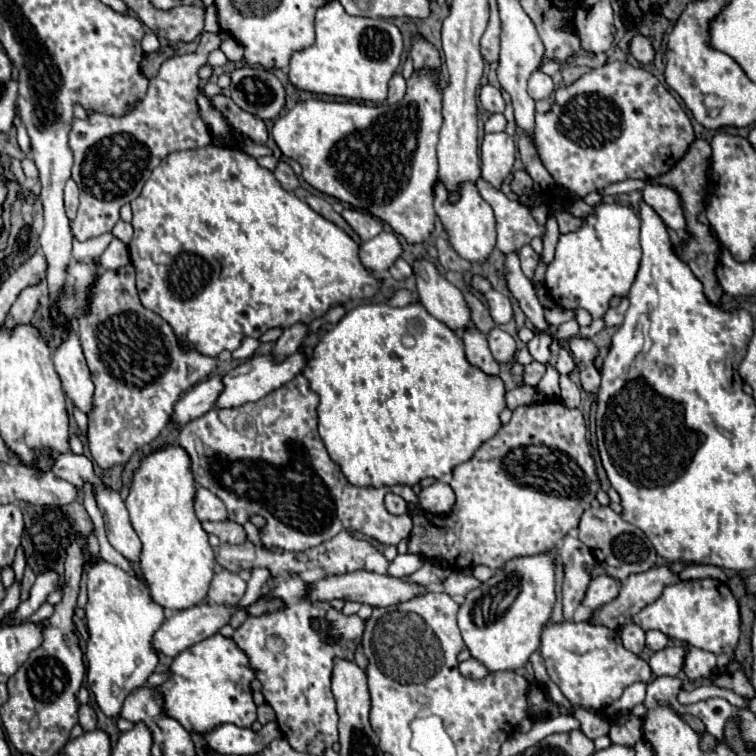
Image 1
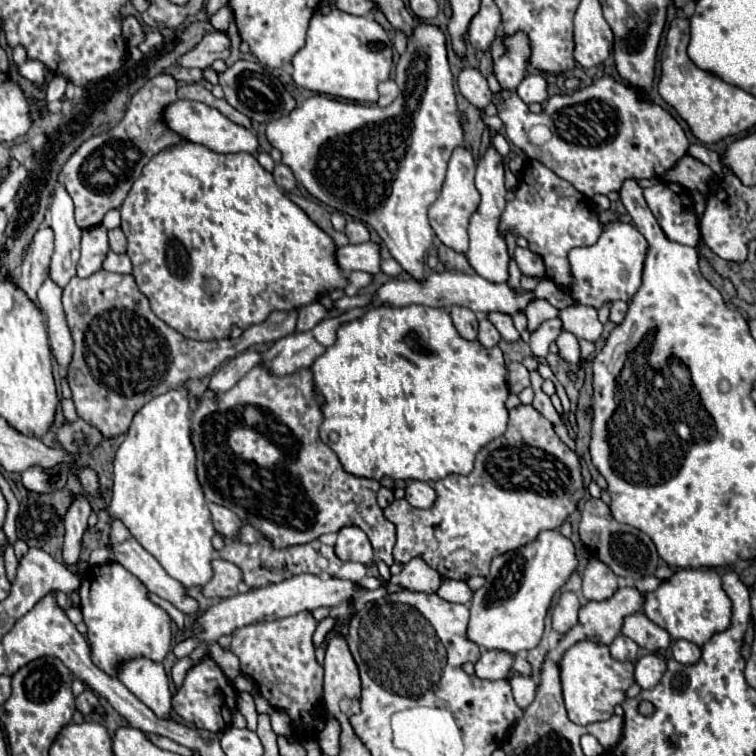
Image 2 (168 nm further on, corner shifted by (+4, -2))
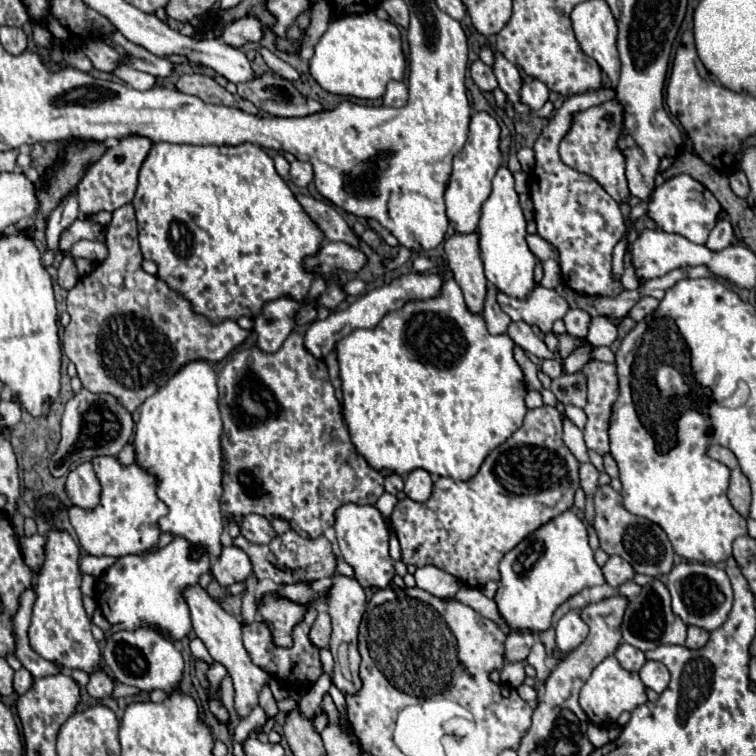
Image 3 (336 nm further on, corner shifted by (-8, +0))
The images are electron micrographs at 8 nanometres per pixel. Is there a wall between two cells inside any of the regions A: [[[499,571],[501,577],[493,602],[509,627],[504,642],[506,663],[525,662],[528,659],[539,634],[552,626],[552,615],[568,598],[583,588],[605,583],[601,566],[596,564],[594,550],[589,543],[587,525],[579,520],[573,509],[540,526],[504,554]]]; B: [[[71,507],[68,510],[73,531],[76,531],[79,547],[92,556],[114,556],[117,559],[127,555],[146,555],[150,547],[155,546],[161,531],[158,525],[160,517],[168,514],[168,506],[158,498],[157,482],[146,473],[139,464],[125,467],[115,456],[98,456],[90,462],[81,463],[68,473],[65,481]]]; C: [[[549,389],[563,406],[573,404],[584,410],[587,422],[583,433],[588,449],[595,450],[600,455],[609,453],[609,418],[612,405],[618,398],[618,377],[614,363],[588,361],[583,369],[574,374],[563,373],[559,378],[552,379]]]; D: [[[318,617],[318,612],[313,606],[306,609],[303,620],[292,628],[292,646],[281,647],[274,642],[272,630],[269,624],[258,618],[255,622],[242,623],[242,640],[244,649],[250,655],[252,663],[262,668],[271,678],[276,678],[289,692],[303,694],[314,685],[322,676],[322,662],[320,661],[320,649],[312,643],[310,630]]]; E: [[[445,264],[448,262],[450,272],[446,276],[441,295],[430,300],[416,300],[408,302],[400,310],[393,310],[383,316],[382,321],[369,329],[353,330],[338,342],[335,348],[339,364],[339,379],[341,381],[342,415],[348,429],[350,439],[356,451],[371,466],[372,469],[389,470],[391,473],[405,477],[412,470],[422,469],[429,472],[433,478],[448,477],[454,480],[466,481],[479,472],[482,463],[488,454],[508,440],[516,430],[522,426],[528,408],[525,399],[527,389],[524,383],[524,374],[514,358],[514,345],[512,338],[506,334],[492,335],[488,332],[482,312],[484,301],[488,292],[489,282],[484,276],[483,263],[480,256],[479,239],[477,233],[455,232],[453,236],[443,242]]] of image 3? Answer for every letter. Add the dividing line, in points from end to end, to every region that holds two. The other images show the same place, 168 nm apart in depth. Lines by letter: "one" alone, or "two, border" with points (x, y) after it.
A: two, border (509, 631), (529, 631), (537, 636)
B: two, border (91, 462), (96, 479), (100, 484), (99, 502), (91, 509), (71, 505)
C: two, border (583, 369), (587, 381), (586, 402), (583, 409)
D: one
E: two, border (449, 275), (461, 289), (465, 306), (473, 313), (480, 315)

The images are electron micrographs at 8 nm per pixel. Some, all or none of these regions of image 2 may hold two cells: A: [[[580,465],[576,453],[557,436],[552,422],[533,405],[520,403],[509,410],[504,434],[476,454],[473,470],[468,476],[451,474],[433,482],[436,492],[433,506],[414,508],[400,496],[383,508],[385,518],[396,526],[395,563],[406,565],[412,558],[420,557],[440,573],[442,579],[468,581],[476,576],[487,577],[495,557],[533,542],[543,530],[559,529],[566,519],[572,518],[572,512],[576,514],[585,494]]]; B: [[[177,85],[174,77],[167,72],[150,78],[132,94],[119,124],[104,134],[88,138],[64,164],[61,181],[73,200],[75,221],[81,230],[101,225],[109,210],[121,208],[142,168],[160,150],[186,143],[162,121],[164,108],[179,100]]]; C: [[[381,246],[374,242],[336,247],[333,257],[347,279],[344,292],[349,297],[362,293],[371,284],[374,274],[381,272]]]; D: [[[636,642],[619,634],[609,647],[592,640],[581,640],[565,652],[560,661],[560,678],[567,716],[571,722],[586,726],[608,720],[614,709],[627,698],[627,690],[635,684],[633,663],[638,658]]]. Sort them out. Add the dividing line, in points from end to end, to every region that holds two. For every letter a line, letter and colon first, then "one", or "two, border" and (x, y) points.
A: one
B: one
C: two, border (373, 274), (367, 271), (355, 270), (345, 275)
D: two, border (609, 647), (608, 651), (615, 659), (632, 663)

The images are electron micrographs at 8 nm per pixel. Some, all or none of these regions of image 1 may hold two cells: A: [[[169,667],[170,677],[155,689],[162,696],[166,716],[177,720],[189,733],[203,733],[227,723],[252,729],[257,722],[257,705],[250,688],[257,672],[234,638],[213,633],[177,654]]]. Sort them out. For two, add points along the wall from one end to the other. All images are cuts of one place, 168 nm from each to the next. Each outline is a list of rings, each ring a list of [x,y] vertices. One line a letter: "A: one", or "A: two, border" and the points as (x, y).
A: one

